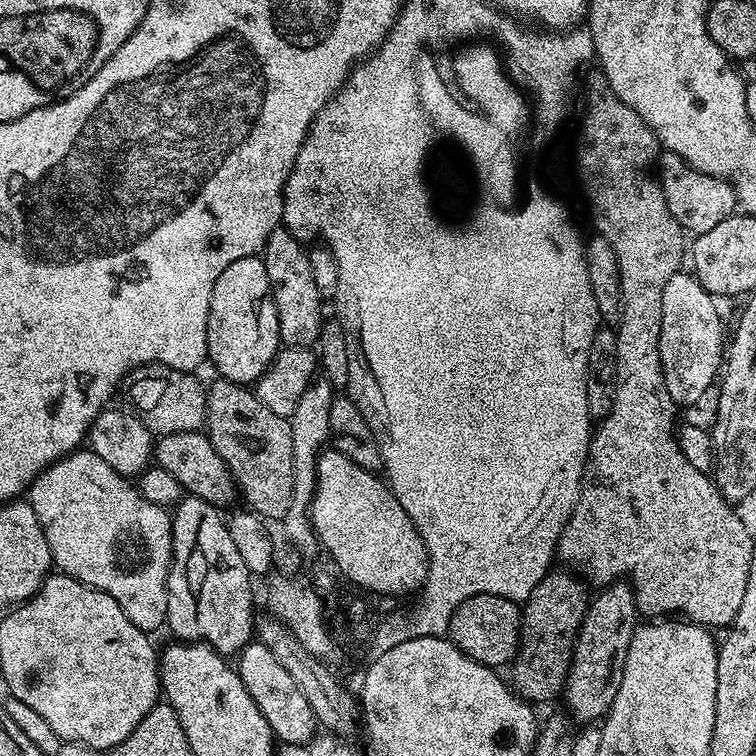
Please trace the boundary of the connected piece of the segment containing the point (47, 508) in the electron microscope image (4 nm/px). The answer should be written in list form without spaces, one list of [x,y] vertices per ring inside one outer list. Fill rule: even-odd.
[[[90,450],[74,451],[42,470],[28,489],[26,499],[34,514],[38,514],[42,534],[46,534],[50,546],[52,563],[63,575],[110,594],[110,598],[122,606],[122,614],[126,614],[138,630],[152,634],[155,628],[165,627],[168,570],[172,566],[172,517],[167,507],[147,501],[131,479],[119,476]]]

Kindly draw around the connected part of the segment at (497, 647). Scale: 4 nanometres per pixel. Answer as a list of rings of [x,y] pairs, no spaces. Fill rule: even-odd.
[[[478,594],[466,598],[462,606],[454,610],[448,622],[447,639],[464,651],[471,660],[477,660],[487,668],[497,670],[511,665],[516,658],[516,649],[520,647],[521,605],[494,594]]]

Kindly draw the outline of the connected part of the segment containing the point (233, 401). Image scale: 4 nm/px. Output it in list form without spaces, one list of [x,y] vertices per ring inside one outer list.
[[[223,378],[213,381],[206,388],[206,435],[236,479],[239,495],[248,503],[245,505],[265,521],[283,521],[286,510],[290,510],[294,474],[294,446],[290,442],[288,417],[273,414],[268,407],[262,406],[251,387]]]

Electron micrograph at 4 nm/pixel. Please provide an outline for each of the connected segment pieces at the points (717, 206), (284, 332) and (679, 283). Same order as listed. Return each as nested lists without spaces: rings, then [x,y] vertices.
[[[665,151],[658,160],[658,179],[660,189],[666,198],[666,206],[670,206],[670,214],[688,234],[699,234],[718,226],[737,211],[736,192],[724,180],[714,178],[710,174],[702,174],[694,170],[680,156]]]
[[[281,226],[274,229],[270,238],[266,238],[262,259],[266,266],[266,278],[272,287],[272,301],[278,314],[281,345],[289,348],[312,348],[320,337],[322,298],[318,294],[318,286],[314,286],[305,245],[298,238],[294,238],[288,228]]]
[[[691,271],[675,272],[662,290],[662,326],[660,327],[660,357],[662,374],[666,378],[666,390],[678,406],[696,404],[708,392],[708,387],[717,383],[722,371],[722,361],[726,355],[726,328],[720,321],[720,312],[716,309],[717,301],[700,285]]]

